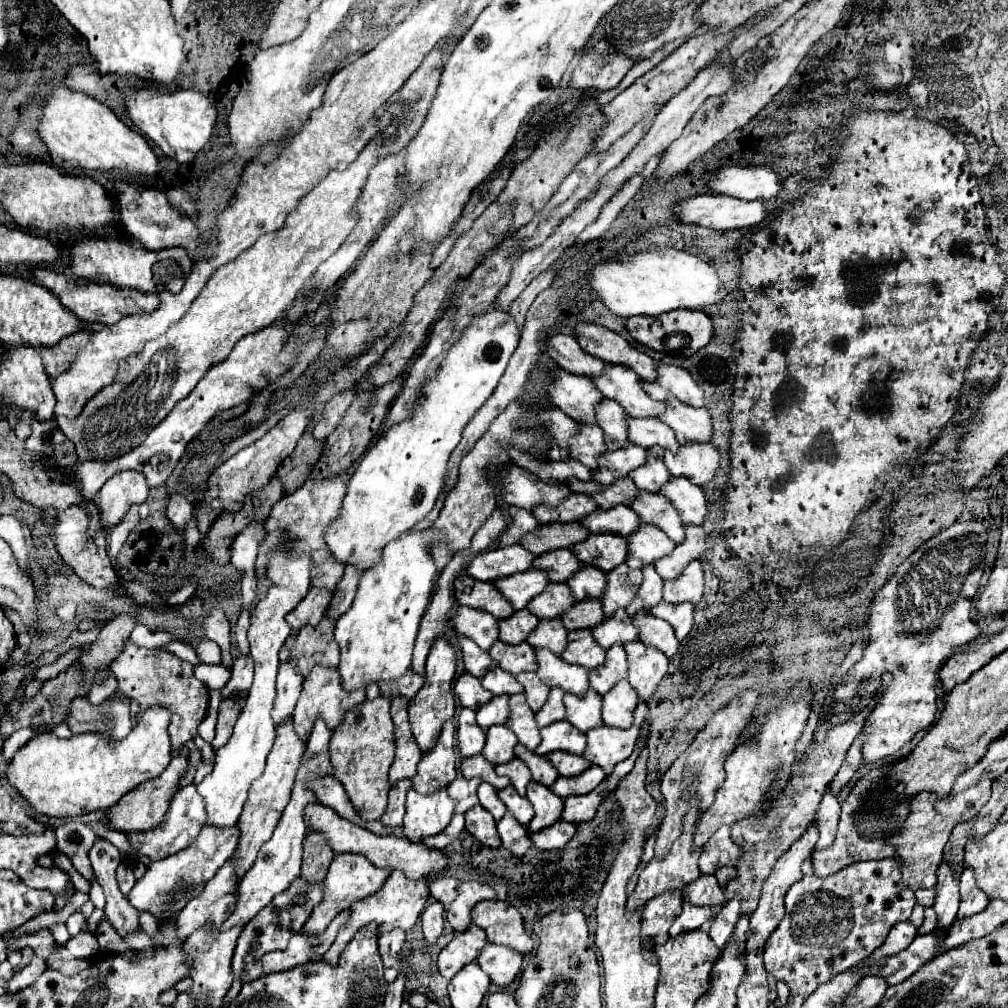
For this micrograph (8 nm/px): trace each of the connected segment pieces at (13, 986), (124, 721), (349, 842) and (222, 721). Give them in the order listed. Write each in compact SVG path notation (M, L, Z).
M34 959L28 967L24 967L22 971L16 971L16 975L8 981L8 989L10 989L10 993L22 991L24 987L32 985L44 971L46 971L46 961L42 961L42 959Z
M122 695L120 701L114 701L114 705L92 705L88 697L84 697L84 701L76 697L70 705L66 723L72 733L106 731L112 739L124 739L132 729L130 701L126 695Z
M312 801L306 805L306 831L308 833L320 833L326 837L328 845L332 847L334 853L356 853L356 855L364 855L372 865L378 865L382 869L400 869L406 873L408 879L422 879L422 877L436 877L442 875L448 869L448 857L444 851L434 849L434 847L426 847L422 843L414 845L410 841L406 841L406 837L396 837L396 835L388 835L388 837L380 837L374 835L372 831L354 825L350 821L346 821L344 817L340 817L334 809L322 805L320 801Z
M242 693L242 697L238 697L238 699L228 697L228 699L224 699L224 701L220 703L216 737L214 737L214 741L212 741L214 751L216 751L216 749L220 749L222 745L226 745L226 741L230 739L232 729L234 729L234 723L236 723L236 719L238 719L238 715L240 715L240 709L242 709L244 701L246 701L244 697L246 697L246 693Z

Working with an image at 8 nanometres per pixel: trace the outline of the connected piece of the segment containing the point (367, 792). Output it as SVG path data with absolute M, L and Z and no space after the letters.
M378 697L346 713L344 723L332 733L330 739L330 763L334 767L334 777L346 789L354 811L362 821L378 821L386 811L388 801L388 769L394 761L394 725L390 717L390 701Z

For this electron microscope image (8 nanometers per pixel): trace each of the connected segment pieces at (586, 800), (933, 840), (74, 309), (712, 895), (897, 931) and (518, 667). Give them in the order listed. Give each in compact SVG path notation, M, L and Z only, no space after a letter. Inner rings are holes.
M598 787L594 789L594 793L570 795L564 799L562 819L570 823L590 821L596 815L596 809L604 799L606 799L606 787Z
M982 777L982 781L974 787L970 787L968 791L962 791L958 795L948 795L946 805L942 801L938 801L938 797L934 793L928 793L928 791L922 791L914 797L906 821L902 823L898 833L892 835L888 841L888 845L892 845L898 851L896 857L902 863L902 883L908 889L916 891L916 889L930 889L936 885L936 871L942 863L942 849L948 843L952 829L958 823L968 821L980 813L980 809L990 799L990 785L992 785L992 779ZM974 807L976 807L976 811L972 811Z
M30 269L32 275L40 285L44 285L50 293L54 293L70 313L74 313L84 323L102 323L102 325L114 325L126 315L150 315L158 307L158 295L156 293L142 293L136 289L118 289L114 285L98 285L90 279L78 279L74 275L58 273L52 269Z
M700 875L696 881L684 885L682 893L684 893L684 901L692 905L716 907L724 901L724 891L714 875Z
M906 921L906 923L902 923L902 925L894 925L894 929L890 929L884 945L878 947L878 949L870 955L870 959L872 959L872 961L882 961L884 957L890 957L890 955L894 955L894 953L900 953L902 949L906 949L906 945L910 945L910 941L912 941L914 937L916 937L916 927L914 927L910 921Z
M496 641L488 653L494 657L494 661L498 661L498 665L504 671L508 671L512 675L518 675L522 671L536 671L536 667L538 667L534 649L528 643L508 645L508 643Z

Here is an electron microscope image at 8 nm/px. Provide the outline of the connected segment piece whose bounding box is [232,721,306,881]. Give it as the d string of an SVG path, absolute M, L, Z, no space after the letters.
M288 721L286 725L282 725L282 729L276 731L276 741L274 741L274 747L268 755L268 761L266 761L266 769L262 773L262 777L258 777L252 787L250 787L250 793L248 793L248 799L244 803L244 811L238 819L238 829L240 829L240 841L238 841L238 849L236 853L232 855L236 859L236 877L238 881L244 877L244 873L254 865L256 861L256 855L262 847L262 843L274 833L278 821L280 821L280 815L282 815L282 809L286 807L286 803L290 801L290 793L292 793L292 785L294 785L294 779L296 779L296 771L298 771L298 765L302 761L302 753L304 753L306 745L304 741L294 733L294 727L292 727L292 721Z

